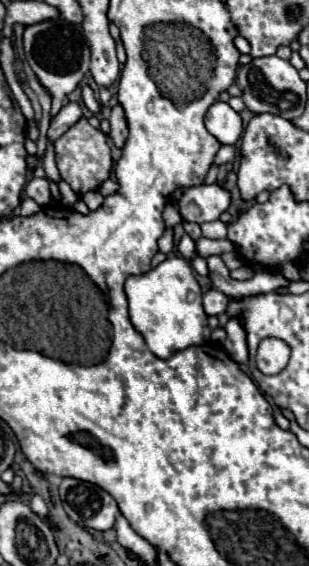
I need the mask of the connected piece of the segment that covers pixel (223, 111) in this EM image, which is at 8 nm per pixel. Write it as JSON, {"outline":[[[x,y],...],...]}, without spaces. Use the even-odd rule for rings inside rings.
{"outline":[[[221,100],[209,106],[205,114],[205,126],[221,144],[235,144],[243,134],[241,116]]]}

